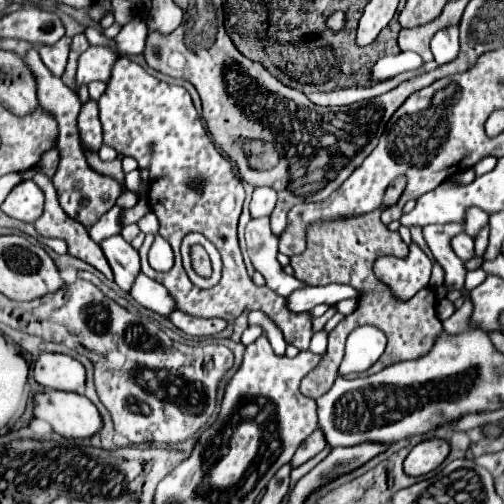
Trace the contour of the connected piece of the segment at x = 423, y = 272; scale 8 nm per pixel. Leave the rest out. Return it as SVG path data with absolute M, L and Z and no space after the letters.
M412 243L410 253L406 259L393 259L393 256L383 256L378 258L373 271L382 279L396 297L400 299L410 299L414 297L420 289L428 287L430 283L430 273L432 273L432 261Z

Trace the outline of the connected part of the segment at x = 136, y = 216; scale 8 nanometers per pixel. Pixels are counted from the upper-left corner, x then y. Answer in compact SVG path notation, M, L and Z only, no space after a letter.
M142 197L134 207L130 207L130 209L124 209L124 211L122 211L120 227L126 227L126 225L130 225L130 223L138 223L146 213L150 213L150 207L148 207L146 197Z

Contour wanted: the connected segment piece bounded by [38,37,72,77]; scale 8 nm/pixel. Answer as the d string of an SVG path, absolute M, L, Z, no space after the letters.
M62 37L58 43L54 43L54 45L42 45L38 49L40 59L50 69L50 73L56 75L56 77L60 77L64 73L68 51L70 51L70 41L72 41L70 37Z

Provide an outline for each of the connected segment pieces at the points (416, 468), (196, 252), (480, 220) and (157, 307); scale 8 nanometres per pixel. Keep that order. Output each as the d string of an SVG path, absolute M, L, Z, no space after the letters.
M428 439L410 449L404 461L404 473L418 477L434 471L450 453L450 445L444 439Z
M196 245L196 247L192 249L192 267L194 267L194 271L196 271L198 275L210 277L210 271L212 271L210 259L208 259L208 253L206 253L200 245Z
M470 209L468 217L466 217L466 233L476 239L478 233L488 225L488 217L486 213L482 213L482 209Z
M138 273L134 277L130 295L134 301L138 301L142 307L156 311L160 315L168 315L172 309L176 309L172 297L168 295L168 291L154 279L146 277L144 273Z

